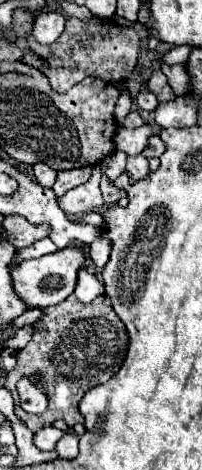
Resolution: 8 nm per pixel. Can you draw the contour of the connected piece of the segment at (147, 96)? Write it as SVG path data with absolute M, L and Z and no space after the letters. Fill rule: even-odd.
M141 92L139 96L137 96L137 106L141 108L141 110L145 110L145 112L153 112L155 108L157 108L157 98L155 98L155 94L151 94L151 92Z

